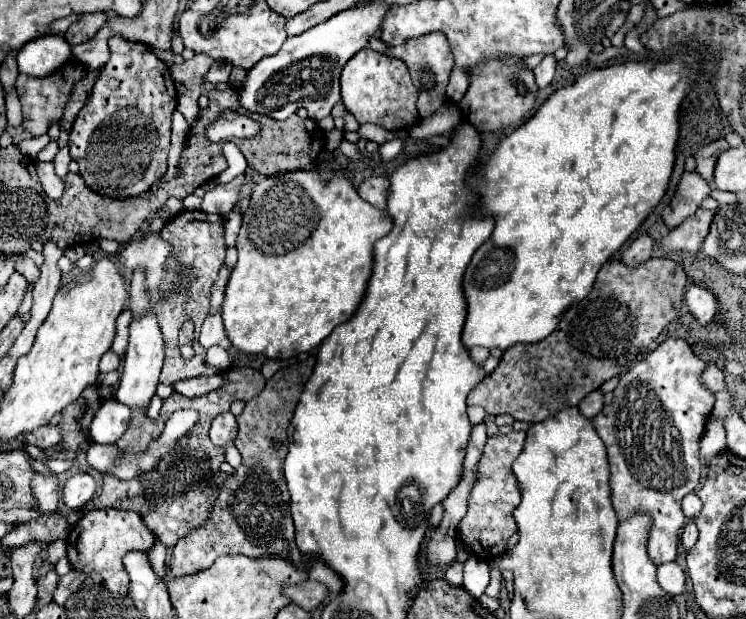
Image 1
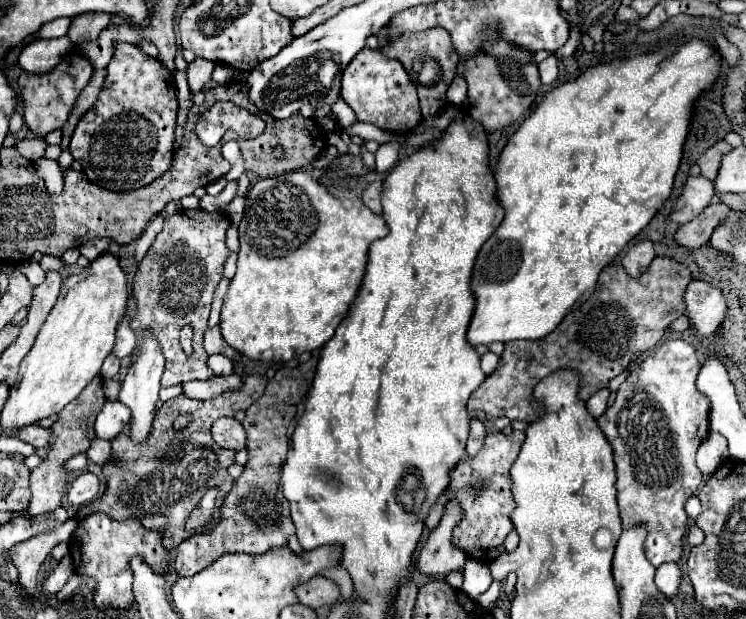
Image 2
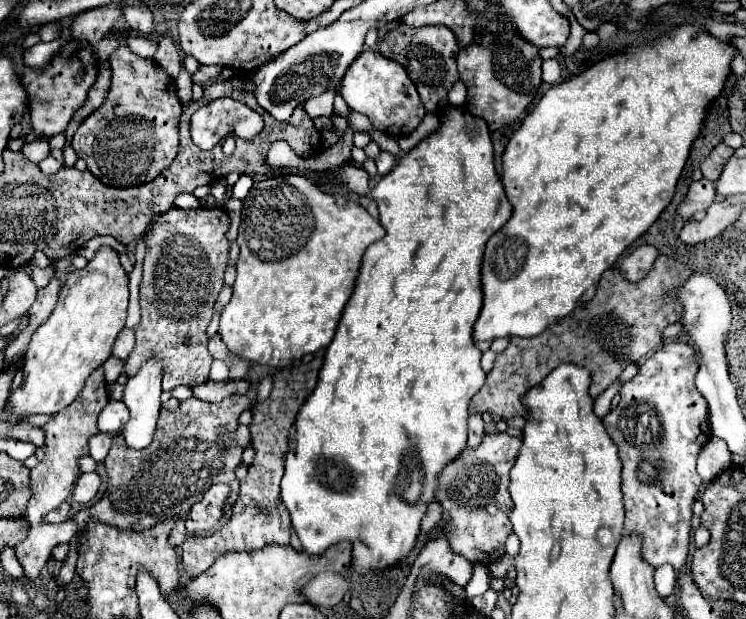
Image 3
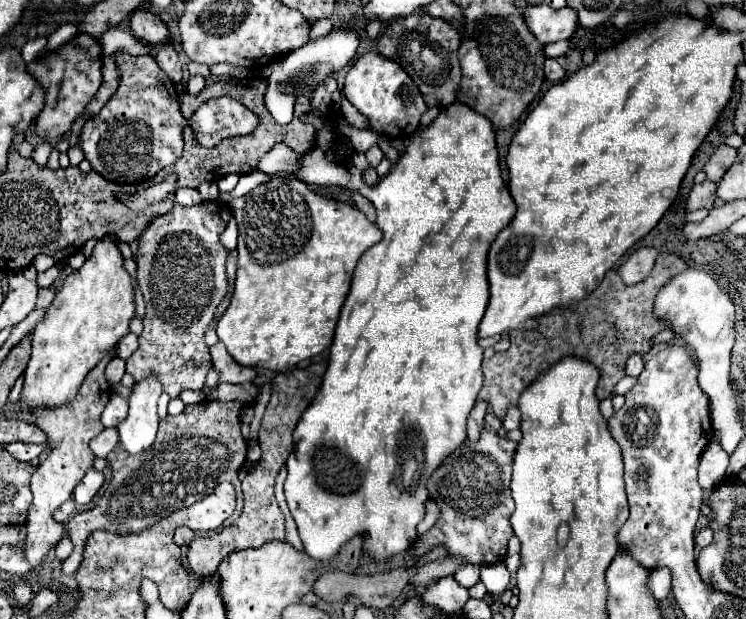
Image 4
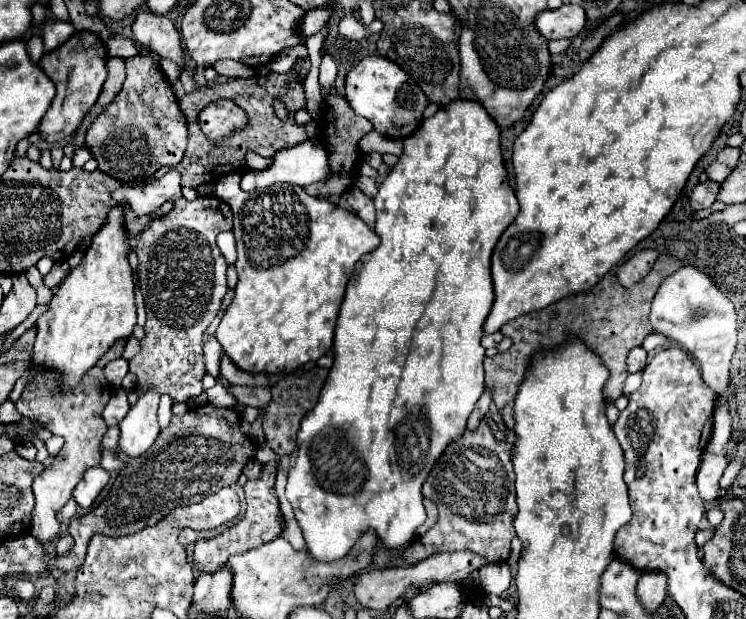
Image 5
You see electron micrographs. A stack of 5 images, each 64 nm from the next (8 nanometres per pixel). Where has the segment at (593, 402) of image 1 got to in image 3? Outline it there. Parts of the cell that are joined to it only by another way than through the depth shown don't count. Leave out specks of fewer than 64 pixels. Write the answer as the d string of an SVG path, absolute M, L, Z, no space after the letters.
M618 382L610 384L610 386L594 400L594 414L596 414L598 418L604 418L604 416L608 414L608 410L610 410L610 400L614 398L614 394L620 392L622 385L622 383Z

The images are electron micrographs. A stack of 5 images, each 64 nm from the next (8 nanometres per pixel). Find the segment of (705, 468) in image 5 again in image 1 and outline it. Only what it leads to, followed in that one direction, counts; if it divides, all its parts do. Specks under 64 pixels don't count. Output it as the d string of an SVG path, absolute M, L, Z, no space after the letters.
M710 416L708 424L706 424L706 432L704 432L702 442L700 442L700 460L702 460L702 466L708 466L710 458L716 456L722 450L726 450L726 432L724 432L724 426L720 424L720 420L714 420L714 416Z

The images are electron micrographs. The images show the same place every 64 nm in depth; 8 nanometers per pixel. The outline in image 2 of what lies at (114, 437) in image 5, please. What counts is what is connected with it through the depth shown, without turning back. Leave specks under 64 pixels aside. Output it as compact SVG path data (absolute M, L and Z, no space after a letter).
M94 438L94 440L92 440L92 444L90 444L90 448L88 448L88 452L86 452L86 456L88 456L94 464L104 466L104 464L110 460L110 456L112 456L110 442L108 442L108 440Z

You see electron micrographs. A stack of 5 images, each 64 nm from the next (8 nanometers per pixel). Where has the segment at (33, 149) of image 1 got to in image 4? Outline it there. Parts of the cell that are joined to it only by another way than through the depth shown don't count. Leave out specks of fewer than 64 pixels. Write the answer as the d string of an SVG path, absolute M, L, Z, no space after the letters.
M42 142L42 144L38 144L38 146L34 148L34 152L32 152L32 160L34 160L36 164L44 166L44 164L48 162L50 152L52 152L52 146L50 146L48 142Z

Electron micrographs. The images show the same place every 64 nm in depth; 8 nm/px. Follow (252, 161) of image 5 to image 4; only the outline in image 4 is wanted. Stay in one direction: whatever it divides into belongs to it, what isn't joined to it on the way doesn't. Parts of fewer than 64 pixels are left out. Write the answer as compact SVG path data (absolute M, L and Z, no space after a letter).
M276 144L266 156L260 160L260 170L266 174L296 174L300 168L300 158L294 154L288 144Z

